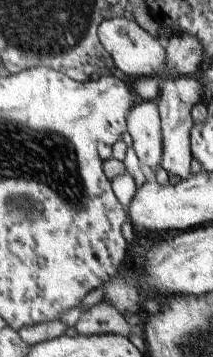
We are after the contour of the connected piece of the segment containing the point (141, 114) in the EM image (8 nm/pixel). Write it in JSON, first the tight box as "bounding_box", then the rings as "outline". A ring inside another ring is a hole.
{"bounding_box":[127,100,164,168],"outline":[[[143,100],[135,104],[129,115],[127,129],[140,163],[151,168],[159,167],[164,143],[157,100]]]}

